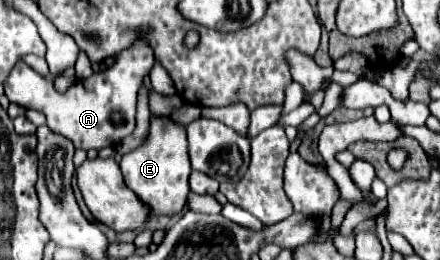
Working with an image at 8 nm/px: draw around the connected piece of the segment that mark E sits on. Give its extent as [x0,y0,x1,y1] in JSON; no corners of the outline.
[120,115,190,213]

